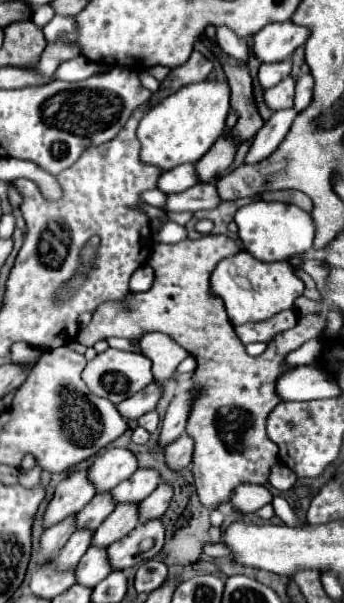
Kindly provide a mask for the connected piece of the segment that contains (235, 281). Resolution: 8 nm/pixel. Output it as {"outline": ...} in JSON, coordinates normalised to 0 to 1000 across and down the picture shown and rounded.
{"outline":[[[692,416],[686,423],[651,426],[616,453],[616,486],[645,493],[657,519],[674,539],[703,539],[727,532],[767,532],[826,512],[843,512],[855,496],[878,489],[884,469],[855,456],[837,433],[767,436],[733,426],[721,416]]]}

